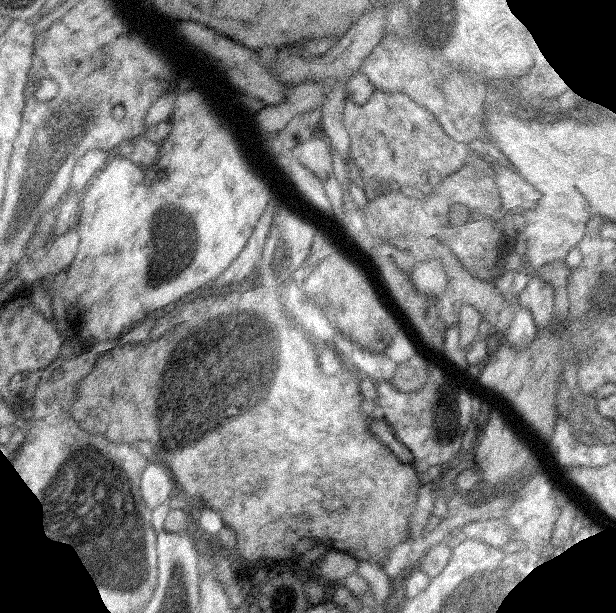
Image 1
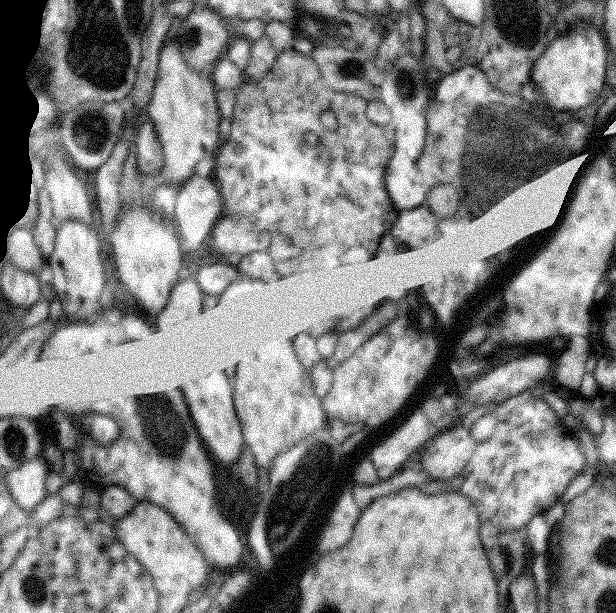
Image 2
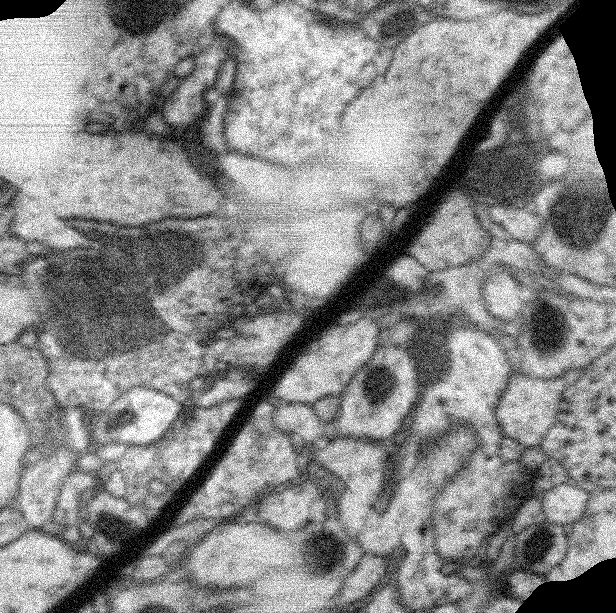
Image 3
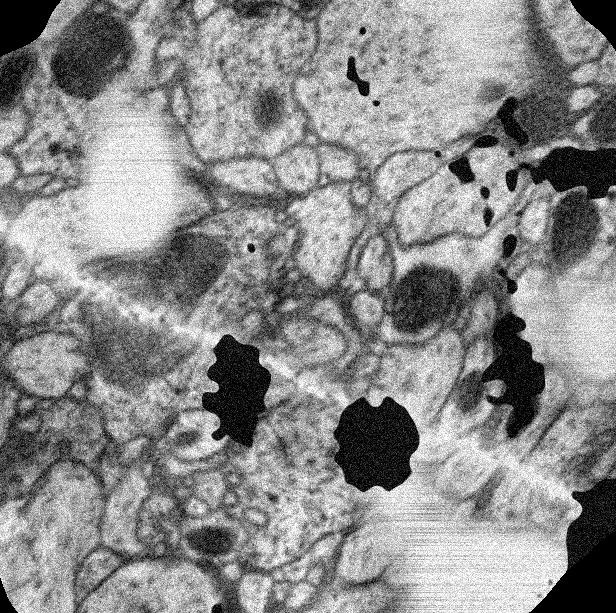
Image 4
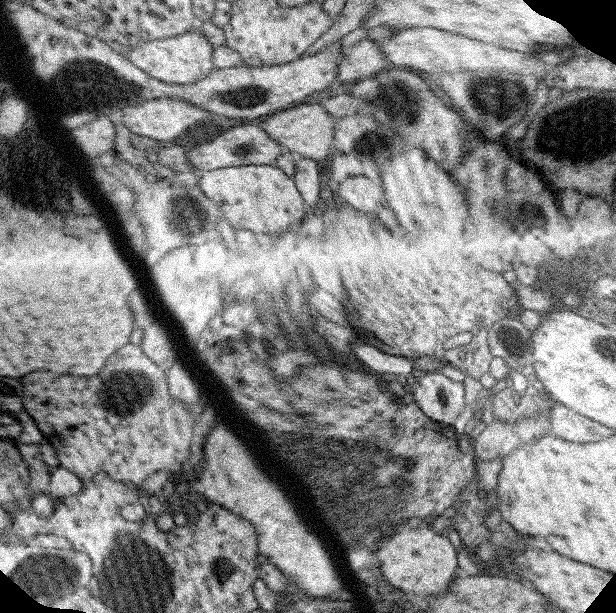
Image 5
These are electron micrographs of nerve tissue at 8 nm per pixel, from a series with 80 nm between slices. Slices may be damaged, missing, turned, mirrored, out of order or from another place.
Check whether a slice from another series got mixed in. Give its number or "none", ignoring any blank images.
1

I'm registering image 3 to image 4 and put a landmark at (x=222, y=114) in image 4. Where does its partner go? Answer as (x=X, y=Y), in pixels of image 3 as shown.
(x=265, y=114)

